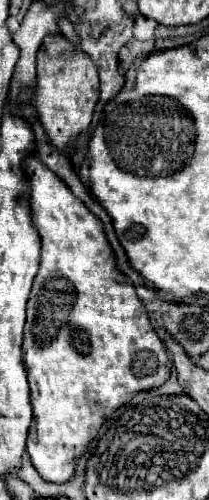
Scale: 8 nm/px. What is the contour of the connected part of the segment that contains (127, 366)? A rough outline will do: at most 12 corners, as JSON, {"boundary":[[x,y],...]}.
{"boundary":[[38,158],[22,344],[38,474],[172,362],[102,222]]}

